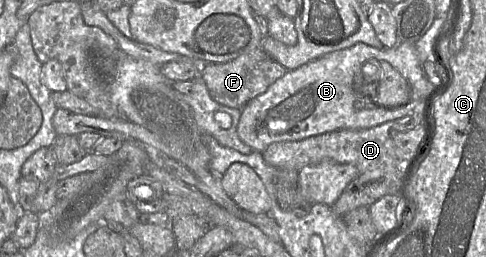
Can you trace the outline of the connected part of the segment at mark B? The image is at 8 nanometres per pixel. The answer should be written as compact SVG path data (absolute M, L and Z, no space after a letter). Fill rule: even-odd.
M399 42L395 47L378 49L378 48L375 48L373 46L369 46L369 45L364 44L364 43L357 43L357 44L351 46L349 48L345 48L342 50L337 50L337 51L328 53L328 54L326 54L326 55L324 55L318 59L315 59L315 60L312 60L308 63L305 63L305 64L301 65L300 67L295 68L293 70L287 70L287 72L282 77L278 78L273 84L271 84L264 93L251 99L242 108L239 122L237 124L237 133L238 133L239 138L245 144L250 146L253 149L253 151L263 152L270 144L275 143L275 142L297 141L297 140L302 140L302 139L308 138L310 136L315 136L315 135L319 135L319 134L323 134L323 133L327 133L327 132L332 132L332 131L337 131L337 130L343 130L343 129L358 130L358 129L372 128L372 127L378 126L380 124L386 123L388 121L402 118L402 117L412 113L413 111L421 111L420 107L422 105L422 100L428 94L428 92L430 91L432 86L433 85L431 84L431 82L427 79L427 77L424 74L424 71L423 71L422 66L421 66L421 62L420 62L419 55L418 55L415 44L406 43L406 42ZM369 59L376 59L378 61L388 62L395 69L397 69L400 72L400 74L405 78L405 80L407 81L408 86L410 88L410 99L408 100L408 102L404 106L400 106L398 108L386 108L386 107L383 107L383 106L376 104L372 99L369 98L369 92L371 92L371 89L366 90L367 87L370 87L369 85L367 85L365 87L365 93L364 93L364 90L363 90L361 85L364 82L367 82L367 77L366 76L364 77L362 74L362 72L363 72L362 71L362 65Z

